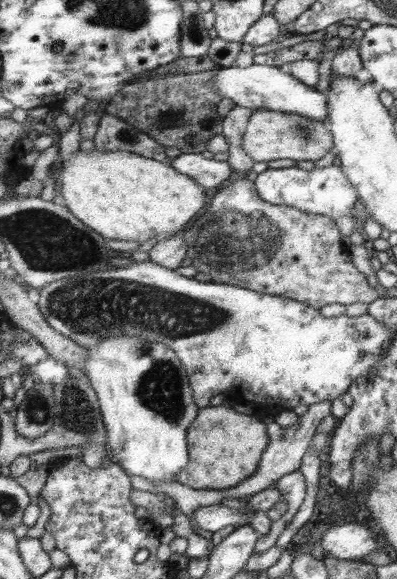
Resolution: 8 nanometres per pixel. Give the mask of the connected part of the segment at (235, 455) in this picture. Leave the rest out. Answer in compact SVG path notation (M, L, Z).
M227 402L221 406L199 408L188 429L190 463L178 473L178 483L197 490L223 490L250 478L261 463L270 443L266 424L255 415L234 410Z

